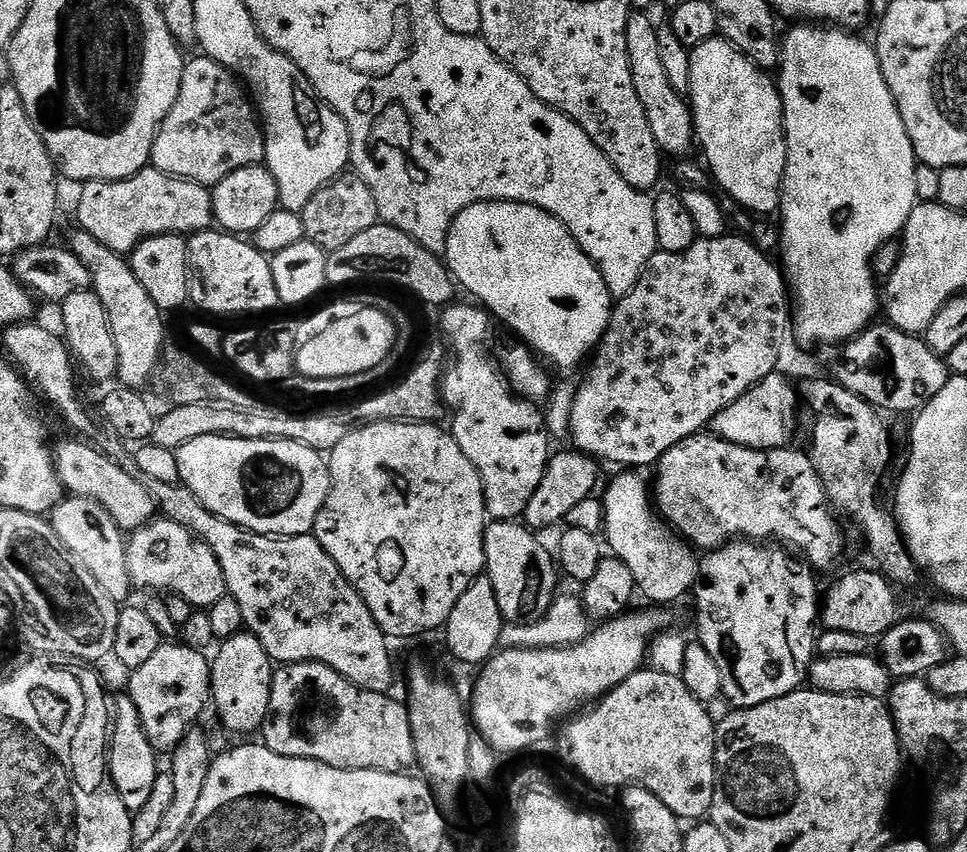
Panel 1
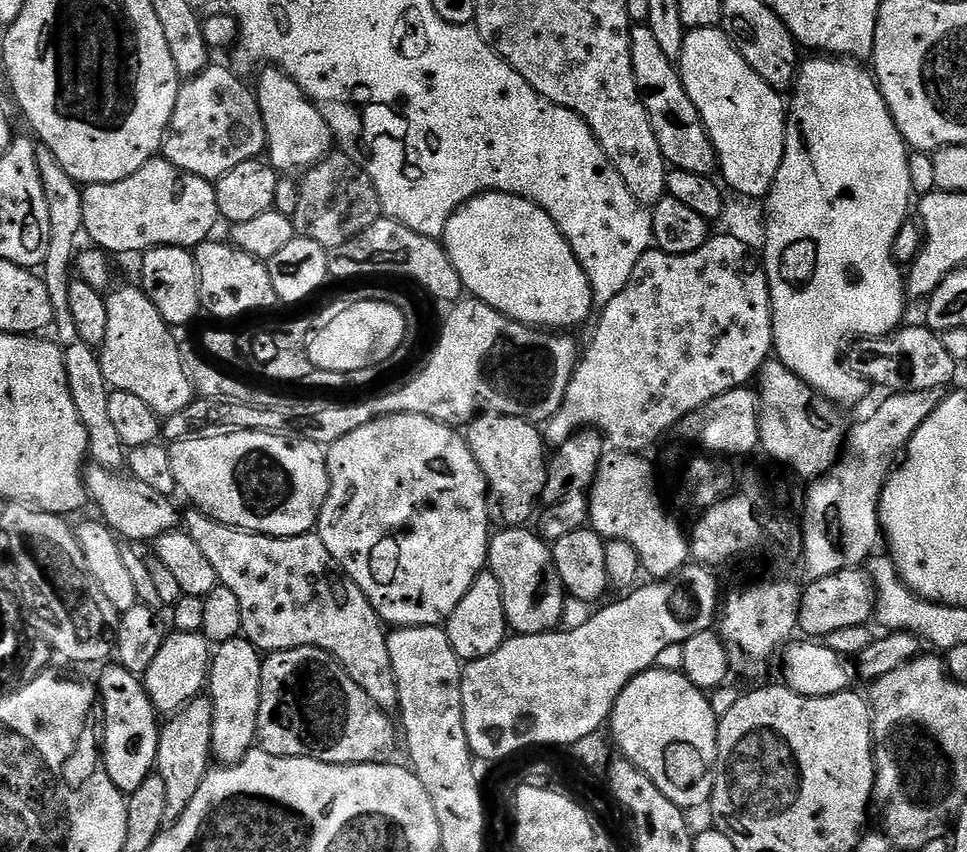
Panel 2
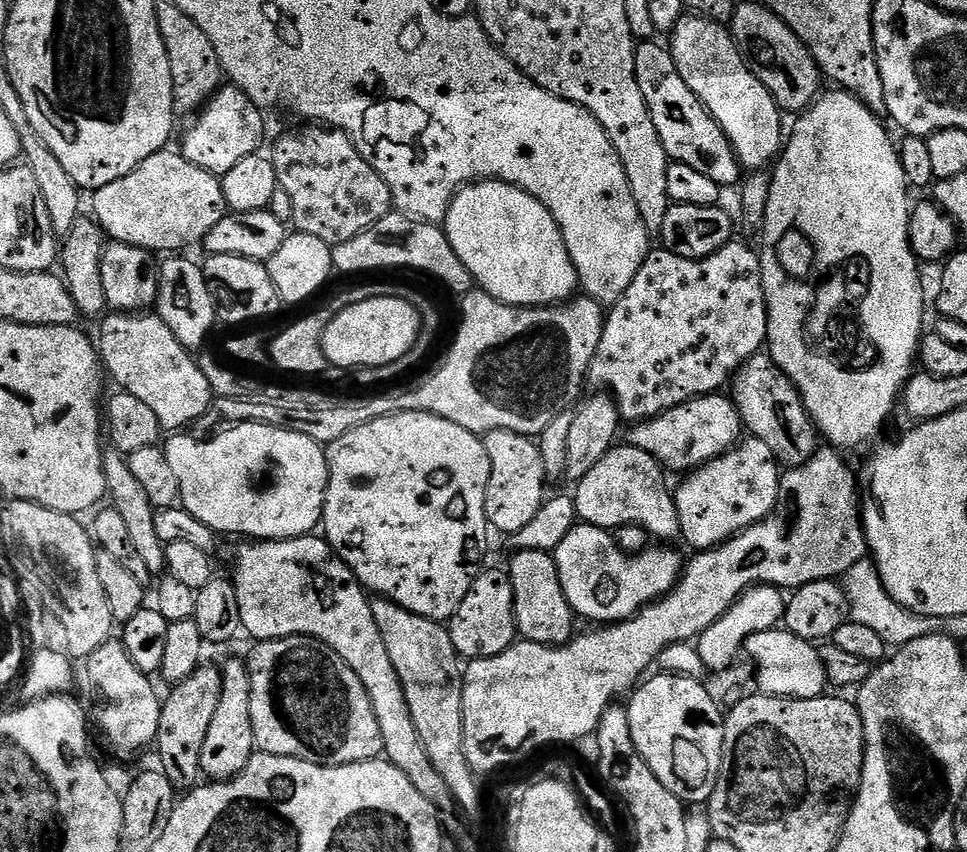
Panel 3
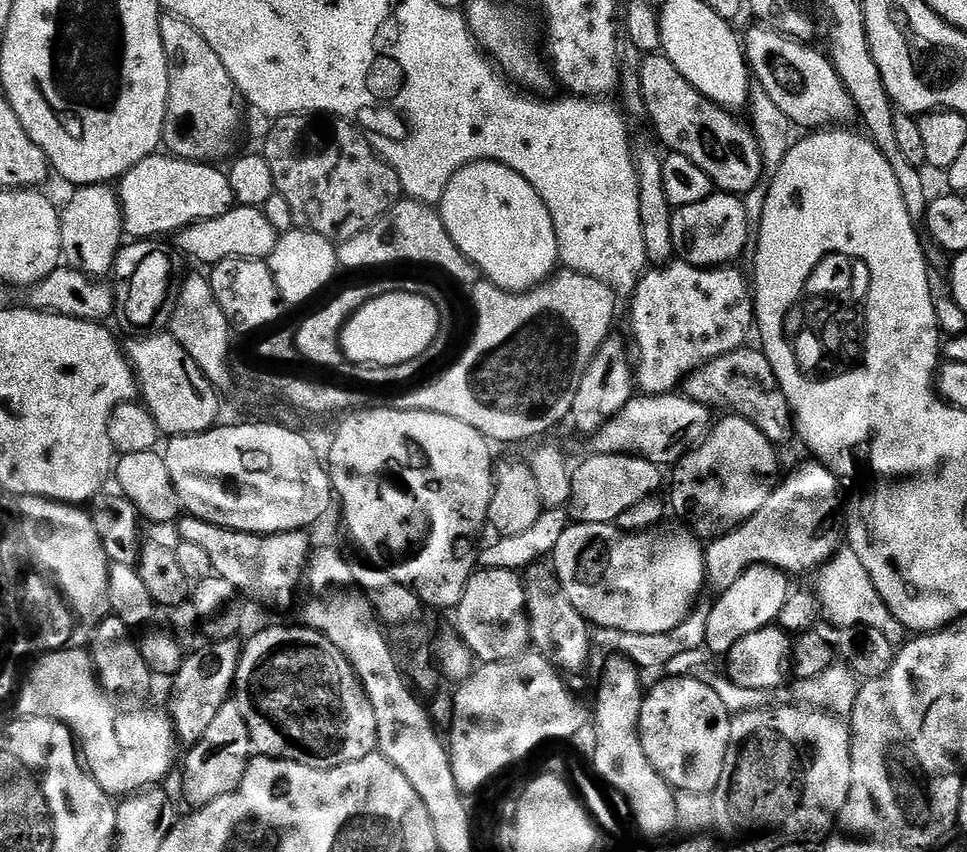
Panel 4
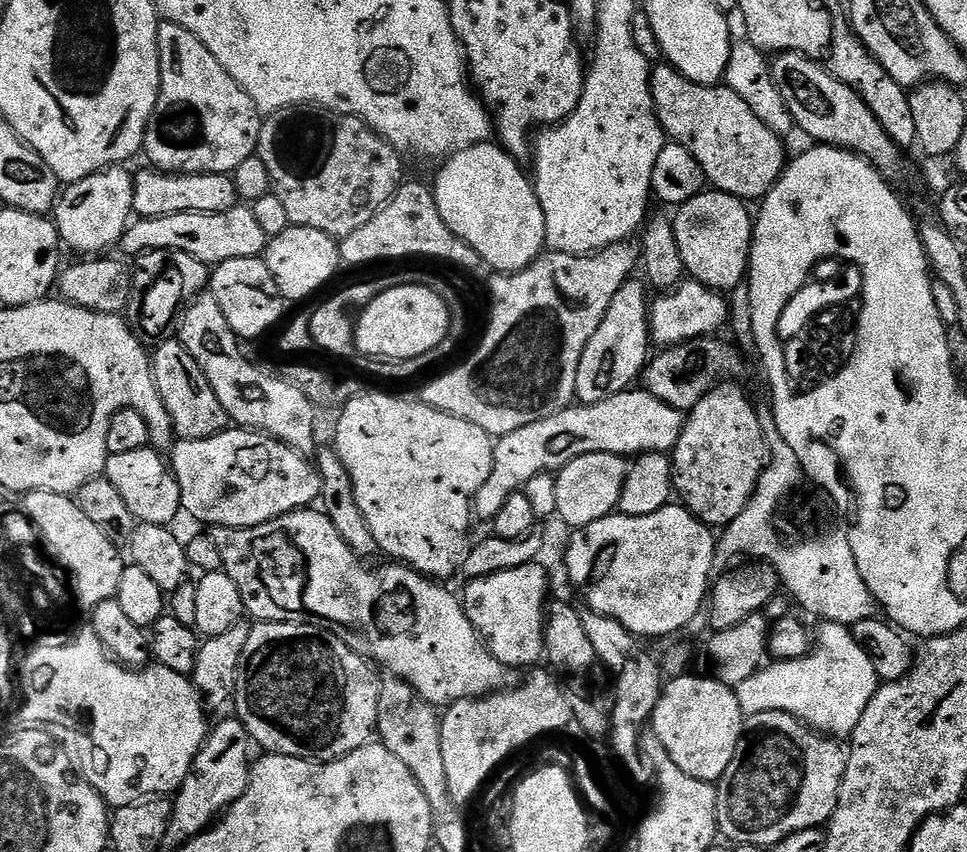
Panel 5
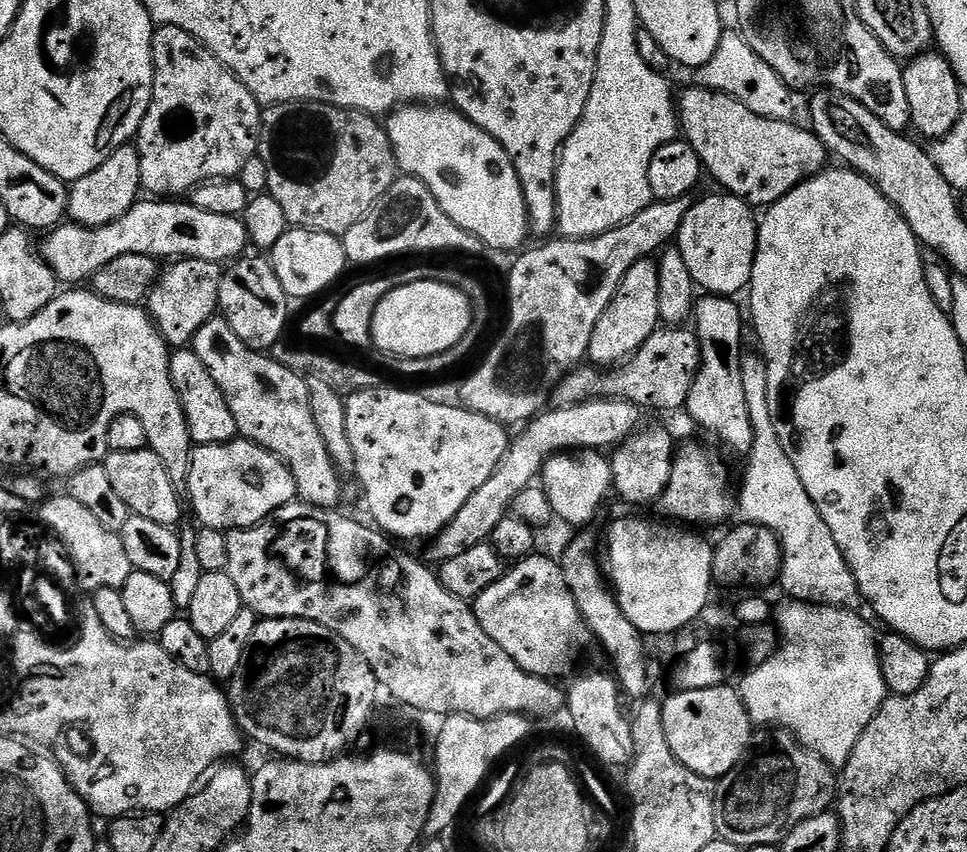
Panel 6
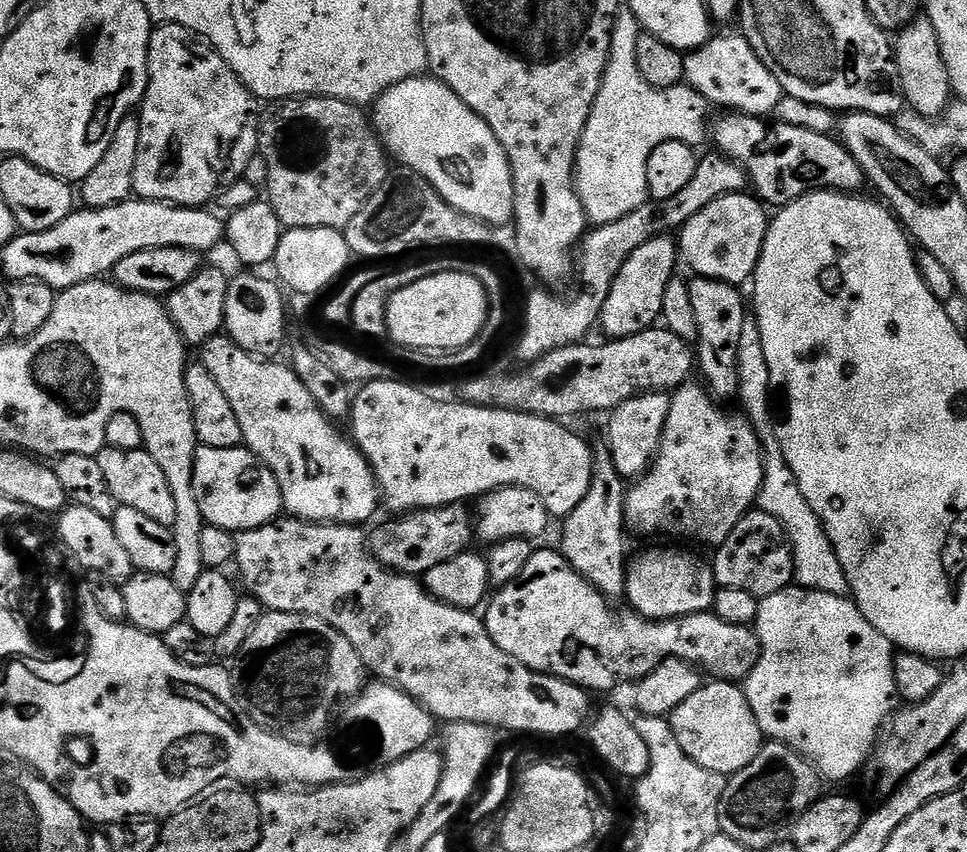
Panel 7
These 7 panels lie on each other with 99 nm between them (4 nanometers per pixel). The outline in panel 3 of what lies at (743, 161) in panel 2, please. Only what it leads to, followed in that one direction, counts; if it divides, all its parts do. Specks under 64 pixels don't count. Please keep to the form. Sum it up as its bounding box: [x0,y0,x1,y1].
[670,14,782,169]

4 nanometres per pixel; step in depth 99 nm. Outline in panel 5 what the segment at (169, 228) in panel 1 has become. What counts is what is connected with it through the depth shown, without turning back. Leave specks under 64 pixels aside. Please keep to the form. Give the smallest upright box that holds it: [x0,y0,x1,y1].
[133,170,238,217]

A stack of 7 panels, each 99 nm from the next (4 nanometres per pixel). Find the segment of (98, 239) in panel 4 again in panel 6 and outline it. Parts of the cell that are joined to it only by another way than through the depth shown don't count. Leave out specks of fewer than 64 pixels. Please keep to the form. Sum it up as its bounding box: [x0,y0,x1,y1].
[67,144,142,228]

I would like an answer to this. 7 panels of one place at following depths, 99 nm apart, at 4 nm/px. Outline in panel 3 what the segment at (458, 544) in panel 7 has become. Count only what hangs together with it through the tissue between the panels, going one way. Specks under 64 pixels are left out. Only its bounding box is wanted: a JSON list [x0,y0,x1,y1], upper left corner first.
[627,394,742,474]

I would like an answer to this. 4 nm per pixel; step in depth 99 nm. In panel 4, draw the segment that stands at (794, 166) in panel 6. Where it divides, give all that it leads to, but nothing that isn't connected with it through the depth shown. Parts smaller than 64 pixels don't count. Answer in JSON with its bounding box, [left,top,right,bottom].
[640,54,764,198]

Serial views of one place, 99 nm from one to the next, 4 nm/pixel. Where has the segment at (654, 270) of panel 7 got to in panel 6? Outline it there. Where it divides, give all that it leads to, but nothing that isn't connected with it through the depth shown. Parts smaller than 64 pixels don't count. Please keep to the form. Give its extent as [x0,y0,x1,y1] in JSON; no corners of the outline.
[587,258,661,370]

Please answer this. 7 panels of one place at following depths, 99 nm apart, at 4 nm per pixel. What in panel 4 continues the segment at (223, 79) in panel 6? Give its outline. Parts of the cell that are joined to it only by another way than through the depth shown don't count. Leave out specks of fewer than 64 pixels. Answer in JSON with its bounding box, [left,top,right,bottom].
[160,15,245,162]

